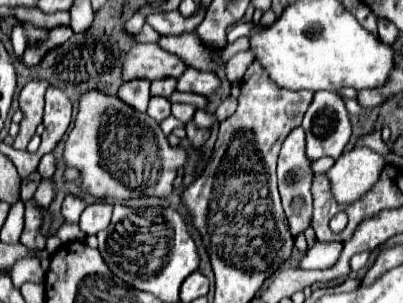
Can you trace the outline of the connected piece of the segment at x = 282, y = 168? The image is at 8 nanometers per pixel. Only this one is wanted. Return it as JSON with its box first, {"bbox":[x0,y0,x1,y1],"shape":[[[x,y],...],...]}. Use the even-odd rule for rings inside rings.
{"bbox":[277,127,313,237],"shape":[[[303,127],[293,129],[279,153],[279,163],[277,163],[277,177],[279,177],[279,193],[281,193],[281,201],[283,201],[283,209],[285,209],[285,217],[289,223],[289,231],[293,237],[297,237],[299,233],[303,233],[309,223],[311,223],[311,211],[313,211],[313,201],[311,201],[311,163],[309,159],[305,159],[303,155],[305,151],[305,133]]]}

